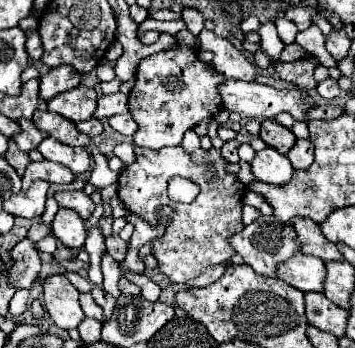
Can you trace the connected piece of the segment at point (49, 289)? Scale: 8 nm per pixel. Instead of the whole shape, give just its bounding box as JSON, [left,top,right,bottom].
[43,275,85,331]

